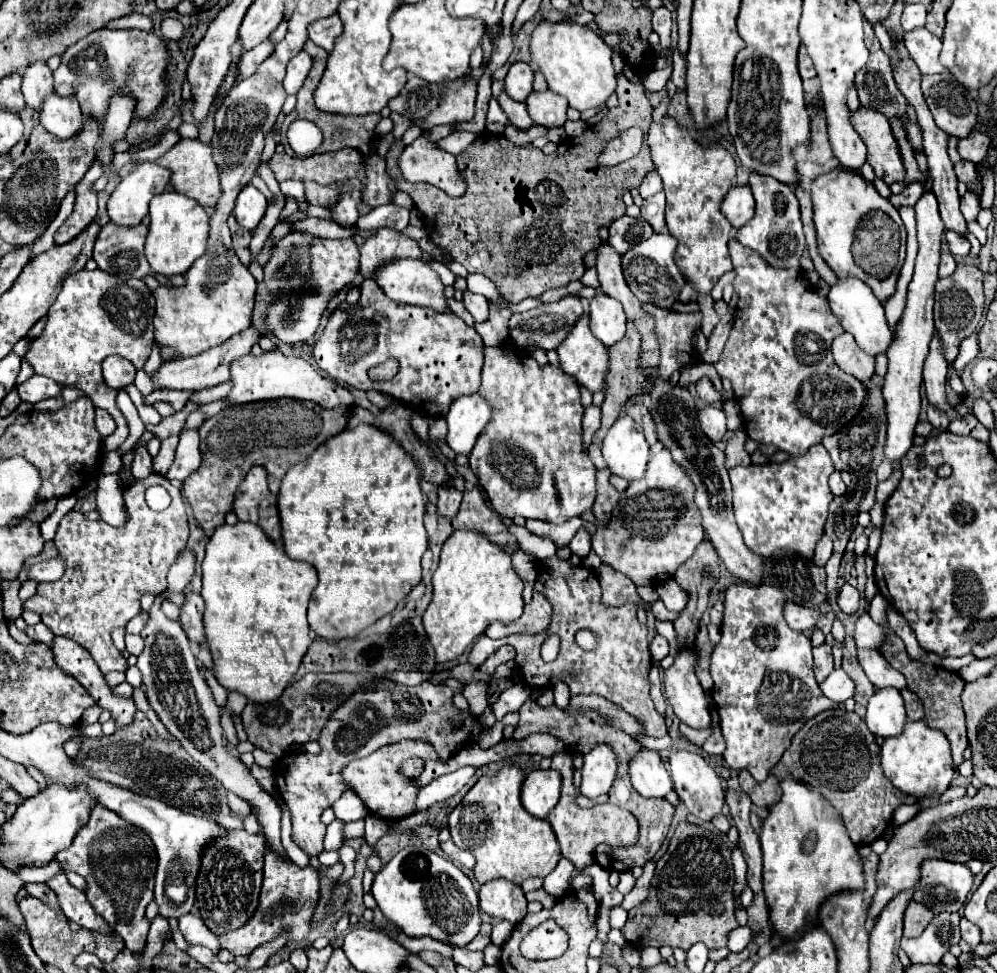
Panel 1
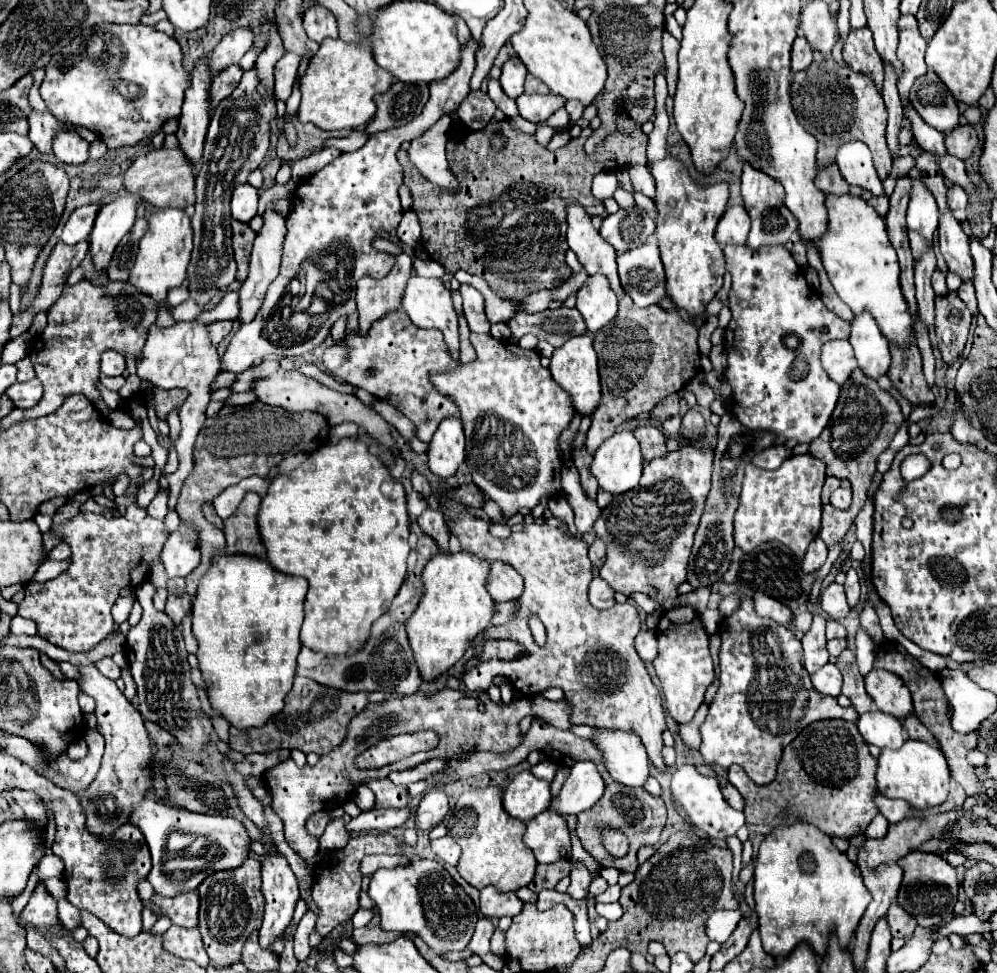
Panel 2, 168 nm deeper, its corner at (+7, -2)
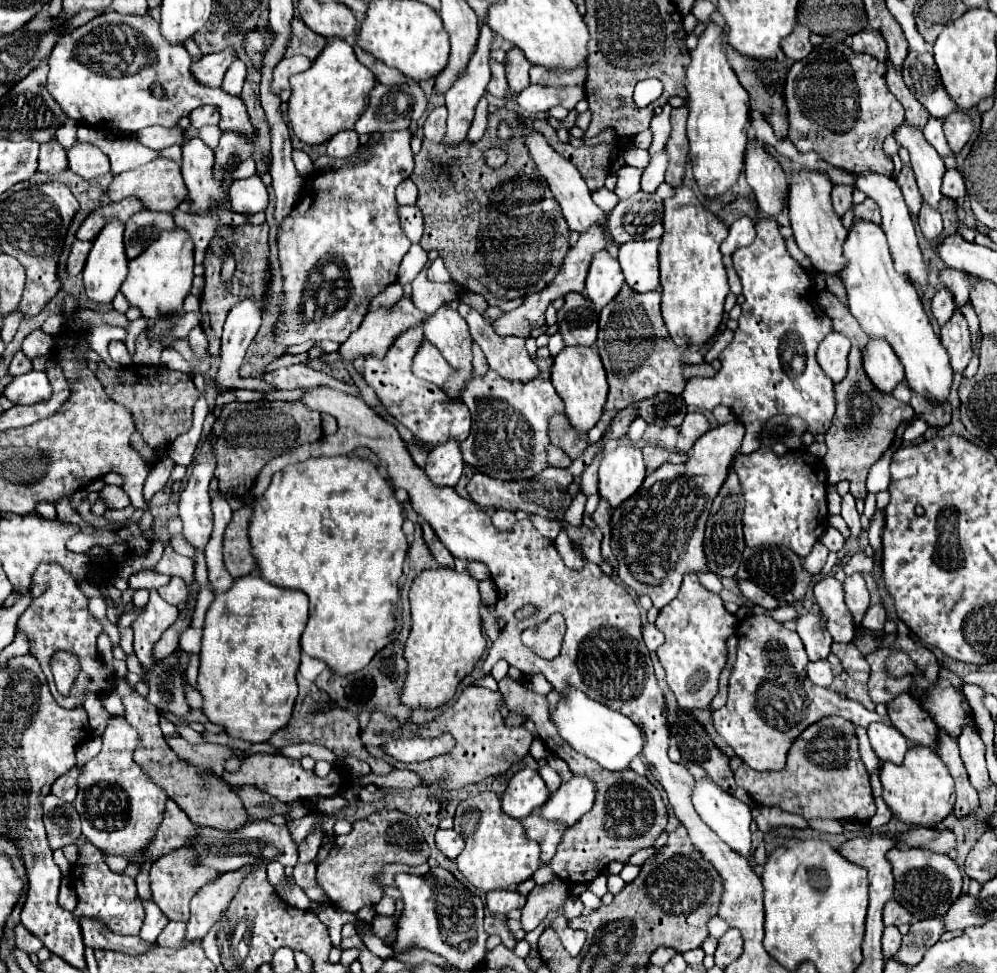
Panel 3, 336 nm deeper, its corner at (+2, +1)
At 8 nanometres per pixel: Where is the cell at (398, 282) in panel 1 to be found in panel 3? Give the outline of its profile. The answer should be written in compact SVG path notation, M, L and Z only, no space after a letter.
M439 307L439 311L435 315L429 315L423 323L423 333L425 337L441 351L441 355L445 357L445 361L451 365L451 369L455 369L455 373L443 383L441 391L447 395L449 401L459 401L461 399L461 391L465 389L467 381L473 375L473 355L471 355L471 335L469 335L469 327L465 323L465 319L461 319L461 315L457 315L455 309L447 309L447 307Z

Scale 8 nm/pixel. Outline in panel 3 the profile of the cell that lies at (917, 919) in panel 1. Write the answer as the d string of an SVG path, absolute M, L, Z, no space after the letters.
M887 901L883 907L883 923L885 925L903 925L903 923L913 923L913 915L909 915L909 911L905 911L905 907L901 907L897 901Z

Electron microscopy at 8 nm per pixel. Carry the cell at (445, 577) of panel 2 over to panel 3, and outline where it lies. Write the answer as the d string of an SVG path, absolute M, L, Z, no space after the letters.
M429 569L415 577L409 593L413 627L405 643L407 673L401 687L401 703L411 711L439 709L449 703L457 685L471 675L485 653L485 637L481 631L481 595L479 581L471 579L467 571L457 569Z

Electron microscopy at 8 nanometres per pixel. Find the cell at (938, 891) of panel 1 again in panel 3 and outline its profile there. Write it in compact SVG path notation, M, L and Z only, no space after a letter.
M913 847L891 849L885 857L891 863L895 877L893 899L901 903L915 919L931 919L945 915L953 899L961 895L961 873L951 857L927 849L913 849Z

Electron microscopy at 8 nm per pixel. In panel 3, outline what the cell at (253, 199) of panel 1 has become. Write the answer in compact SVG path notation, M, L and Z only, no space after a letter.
M259 175L233 181L229 187L229 203L235 213L243 213L243 215L265 211L269 203L269 195Z

